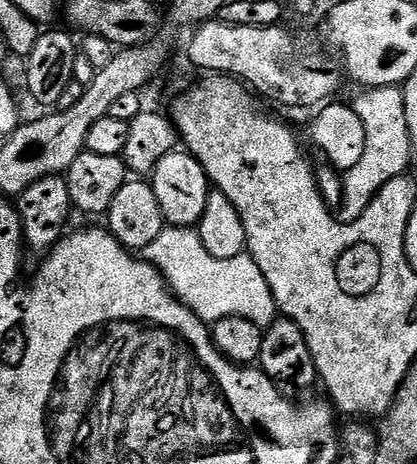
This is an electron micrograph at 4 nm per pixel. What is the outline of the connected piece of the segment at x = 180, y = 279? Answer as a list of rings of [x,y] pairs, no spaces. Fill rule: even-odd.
[[[167,225],[160,236],[146,246],[144,258],[158,269],[170,293],[202,322],[213,324],[222,318],[243,318],[263,328],[275,322],[272,288],[268,288],[264,272],[260,272],[249,253],[232,256],[232,260],[216,260],[212,252],[204,248],[197,229]]]

